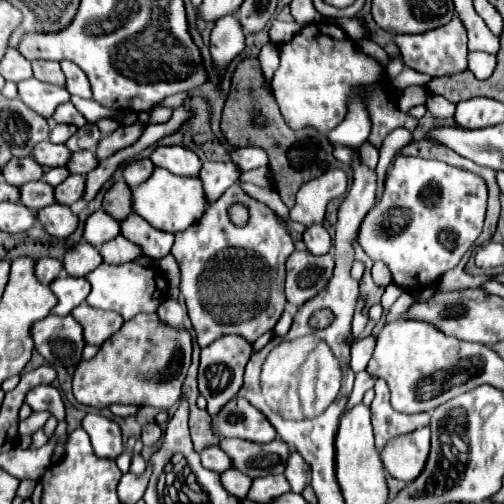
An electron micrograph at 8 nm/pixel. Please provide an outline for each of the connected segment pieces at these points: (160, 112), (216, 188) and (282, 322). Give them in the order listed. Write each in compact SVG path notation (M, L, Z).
M158 106L158 108L154 108L154 110L150 112L150 116L152 116L150 124L156 124L156 122L166 122L166 120L172 116L172 110L174 110L174 108L170 108L170 106Z
M206 162L200 170L200 180L204 184L204 192L208 192L208 200L218 200L238 178L240 168L234 162Z
M284 311L281 315L280 319L278 320L278 324L274 326L274 334L278 337L285 336L293 322L293 316L288 313L287 311Z

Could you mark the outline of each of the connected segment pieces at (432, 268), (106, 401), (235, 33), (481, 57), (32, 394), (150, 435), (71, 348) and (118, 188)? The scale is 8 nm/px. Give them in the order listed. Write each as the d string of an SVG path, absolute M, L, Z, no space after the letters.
M400 156L396 158L394 166L390 166L388 170L386 190L382 198L374 204L374 208L364 218L358 242L374 262L382 260L384 264L388 264L392 272L392 282L396 286L400 286L408 294L416 294L422 288L432 286L448 270L452 270L462 260L466 250L482 234L486 200L488 200L488 186L484 178L468 170L448 166L438 160Z
M140 314L124 322L124 328L120 328L116 336L108 338L94 358L76 366L72 380L74 398L92 408L136 404L170 410L180 398L190 362L192 336L186 328L166 326L158 314Z
M222 16L216 20L210 38L210 52L214 58L214 68L222 74L224 68L244 50L244 30L236 16Z
M469 52L468 53L468 65L469 70L480 78L493 73L497 64L496 56L487 54L485 52Z
M36 386L36 388L32 388L26 396L26 402L32 406L34 412L40 412L40 410L52 412L58 422L62 422L66 418L60 390L54 388L54 386Z
M148 422L148 424L144 424L142 426L142 442L144 444L154 444L154 442L158 442L162 438L162 430L160 430L160 426L156 424L156 422Z
M50 314L32 328L36 350L54 366L76 366L84 352L82 326L72 316Z
M116 182L106 192L104 210L116 220L126 220L132 214L132 190L126 182Z

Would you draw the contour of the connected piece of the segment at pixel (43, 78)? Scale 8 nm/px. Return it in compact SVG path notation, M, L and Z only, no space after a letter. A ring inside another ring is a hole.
M32 60L32 68L34 68L34 78L38 78L40 82L48 82L48 84L56 84L56 86L66 84L66 78L64 78L58 62Z

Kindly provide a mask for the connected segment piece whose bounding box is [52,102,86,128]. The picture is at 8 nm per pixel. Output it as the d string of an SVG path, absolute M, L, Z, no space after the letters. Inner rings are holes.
M72 102L62 104L62 106L58 108L58 112L56 112L52 118L54 118L58 124L72 124L72 126L76 126L76 128L80 128L80 126L86 124L84 116L74 108Z

